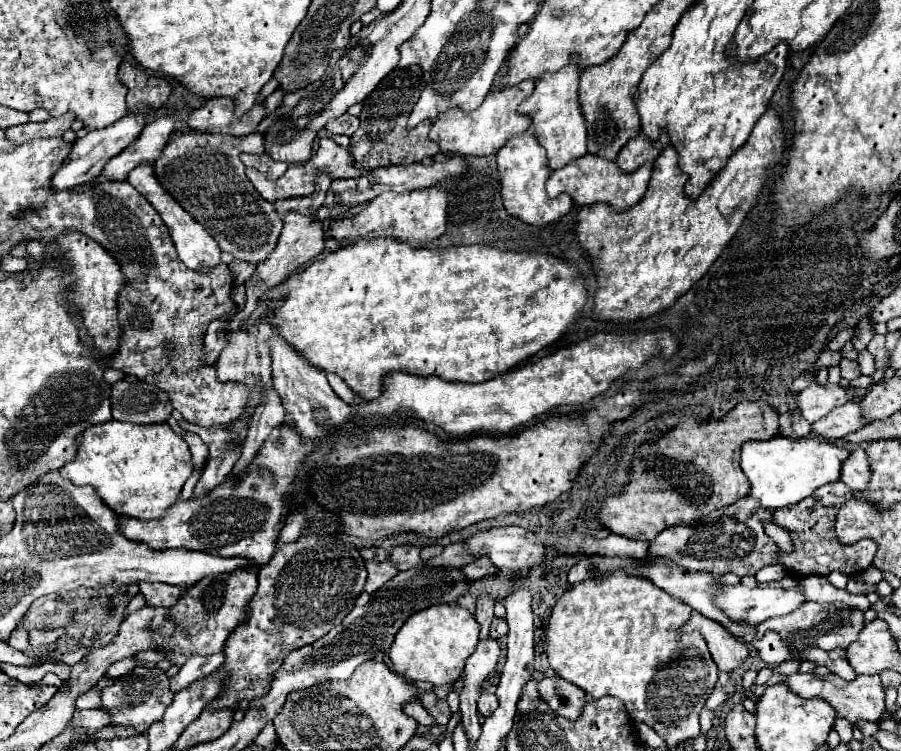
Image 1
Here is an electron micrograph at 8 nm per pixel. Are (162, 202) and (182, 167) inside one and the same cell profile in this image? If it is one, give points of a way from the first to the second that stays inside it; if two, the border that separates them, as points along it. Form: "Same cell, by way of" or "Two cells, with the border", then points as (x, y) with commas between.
Two cells, with the border (153, 165), (153, 170), (159, 184), (215, 238), (222, 253)

